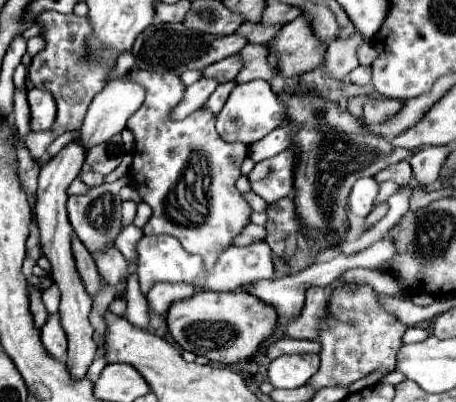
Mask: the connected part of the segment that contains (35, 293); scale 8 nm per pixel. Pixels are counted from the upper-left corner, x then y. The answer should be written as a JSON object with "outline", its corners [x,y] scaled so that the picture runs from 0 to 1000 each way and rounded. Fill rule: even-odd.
{"outline":[[[68,716],[64,721],[64,741],[68,741],[68,781],[72,781],[72,796],[90,816],[103,801],[103,786],[107,786],[103,771],[99,771],[99,756],[90,746],[90,726],[81,716]]]}

